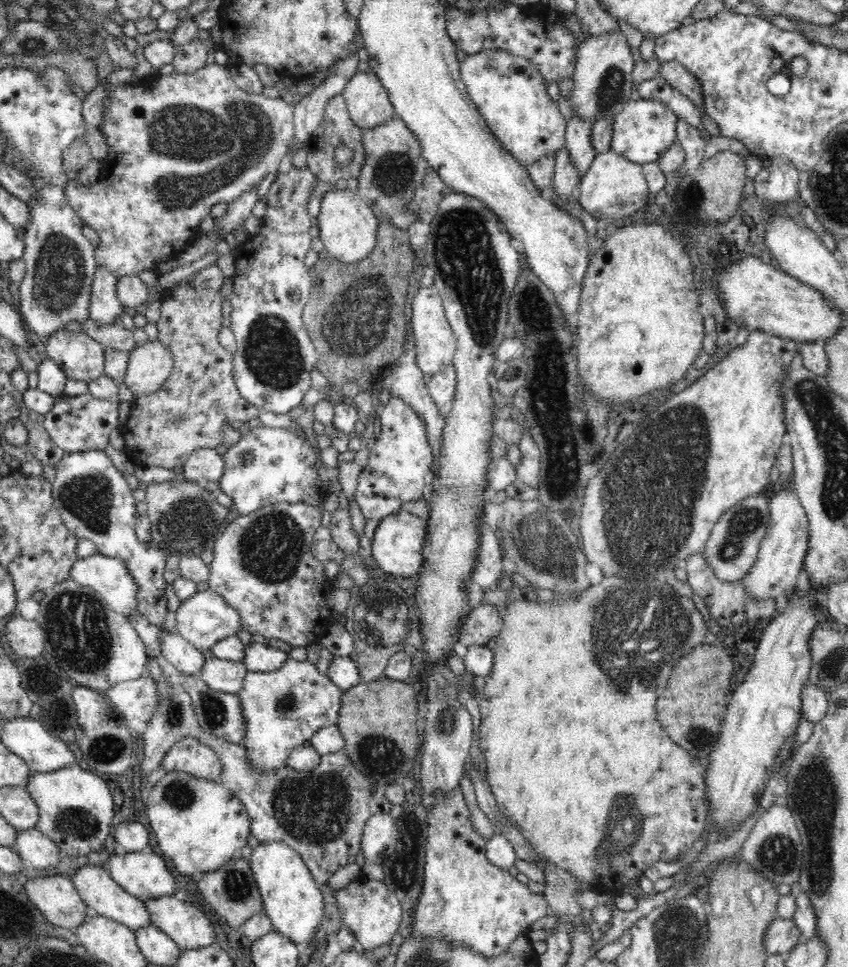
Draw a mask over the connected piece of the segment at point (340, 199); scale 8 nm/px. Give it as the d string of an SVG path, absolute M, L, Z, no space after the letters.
M345 188L324 193L320 199L320 212L317 213L317 220L319 224L318 238L320 242L323 242L324 250L342 263L360 262L369 256L376 246L378 217L358 196L356 190Z

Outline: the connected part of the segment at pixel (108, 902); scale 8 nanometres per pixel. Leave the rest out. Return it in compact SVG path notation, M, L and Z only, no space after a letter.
M83 862L75 867L75 875L70 877L84 901L90 909L102 917L111 918L113 921L121 922L133 931L142 928L142 926L148 926L150 922L150 913L148 913L148 907L144 905L144 901L132 896L128 891L124 890L124 887L112 879L110 871L106 868Z

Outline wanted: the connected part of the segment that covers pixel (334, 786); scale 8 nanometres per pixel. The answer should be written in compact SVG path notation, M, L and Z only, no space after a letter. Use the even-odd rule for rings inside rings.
M203 731L196 739L218 753L223 762L218 782L246 806L250 832L260 843L282 841L298 851L319 886L348 864L348 856L358 853L368 819L378 813L388 814L392 808L385 797L385 786L372 783L342 751L321 755L321 764L314 771L296 771L286 766L278 772L263 773L251 768L244 745Z

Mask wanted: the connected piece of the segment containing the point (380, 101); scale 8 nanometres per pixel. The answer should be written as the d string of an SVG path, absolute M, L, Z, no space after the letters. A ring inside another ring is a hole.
M358 72L345 86L343 97L350 118L362 129L371 129L394 117L390 95L374 72Z

